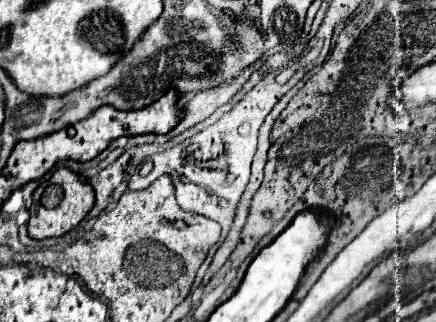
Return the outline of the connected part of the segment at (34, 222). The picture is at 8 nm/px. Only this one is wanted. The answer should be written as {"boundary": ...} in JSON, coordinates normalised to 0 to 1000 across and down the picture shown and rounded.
{"boundary":[[[135,522],[122,534],[122,547],[99,565],[80,602],[76,634],[67,646],[67,733],[71,739],[117,739],[117,733],[144,733],[158,714],[167,714],[213,646],[218,596],[204,565],[195,565],[181,540],[163,534],[158,522]]]}

